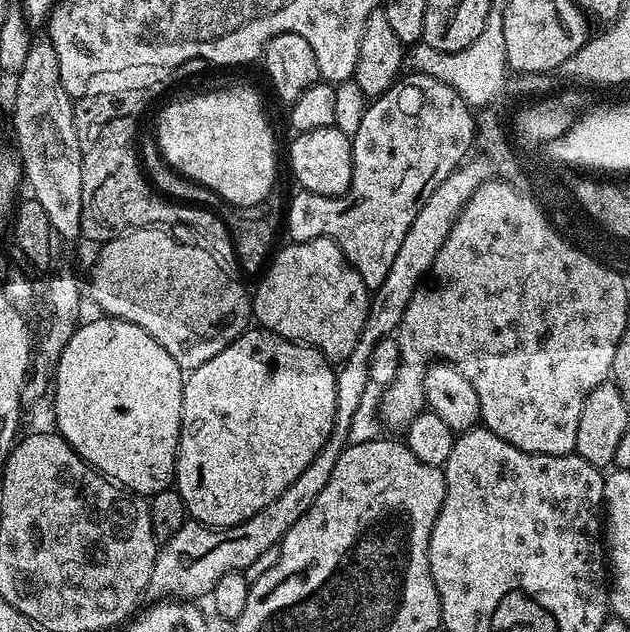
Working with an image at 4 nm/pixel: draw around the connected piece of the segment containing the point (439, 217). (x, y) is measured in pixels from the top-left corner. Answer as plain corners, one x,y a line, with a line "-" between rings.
483,160
465,162
438,186
432,197
428,197
420,213
416,213
416,221
412,221
412,229
408,229
408,234
404,236
400,253
396,253
396,261
392,261
392,269
388,269
388,277
384,277
384,285
373,292
370,312
360,333
360,341
356,341
356,349
352,349
350,356
341,360
337,368
334,428
320,453
316,453
316,457
308,461
308,469
304,469
304,473
300,473
300,477
296,477
296,481
292,481
292,485
288,485
288,489
284,489
284,493
280,493
280,497
276,497
272,505
257,511
240,525
215,529
202,523
186,522
180,533
176,533
176,537
159,546
158,556
152,565
152,577
146,587
146,595
152,597
151,600
166,601
174,596
182,601
198,601
201,600
201,595
209,596
220,577
233,571
245,572
246,567
256,561
256,557
262,556
268,549
278,547
288,529
292,529
292,525
296,525
296,521
300,521
300,517
308,513
312,501
316,501
324,485
328,485
328,477
332,477
332,469
336,469
340,453
348,446
350,426
362,407
366,387
371,386
370,361
374,358
376,345
397,332
404,317
404,309
408,309
415,291
419,290
420,284
431,274
436,257
458,215
476,193
476,189
493,178
489,165
491,162

